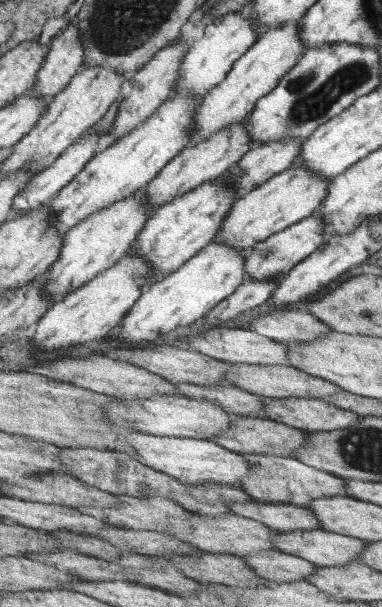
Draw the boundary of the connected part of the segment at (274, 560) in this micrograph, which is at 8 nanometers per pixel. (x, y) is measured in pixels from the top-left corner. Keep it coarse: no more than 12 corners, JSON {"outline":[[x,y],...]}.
{"outline":[[280,551],[243,557],[268,582],[303,581],[318,565]]}

